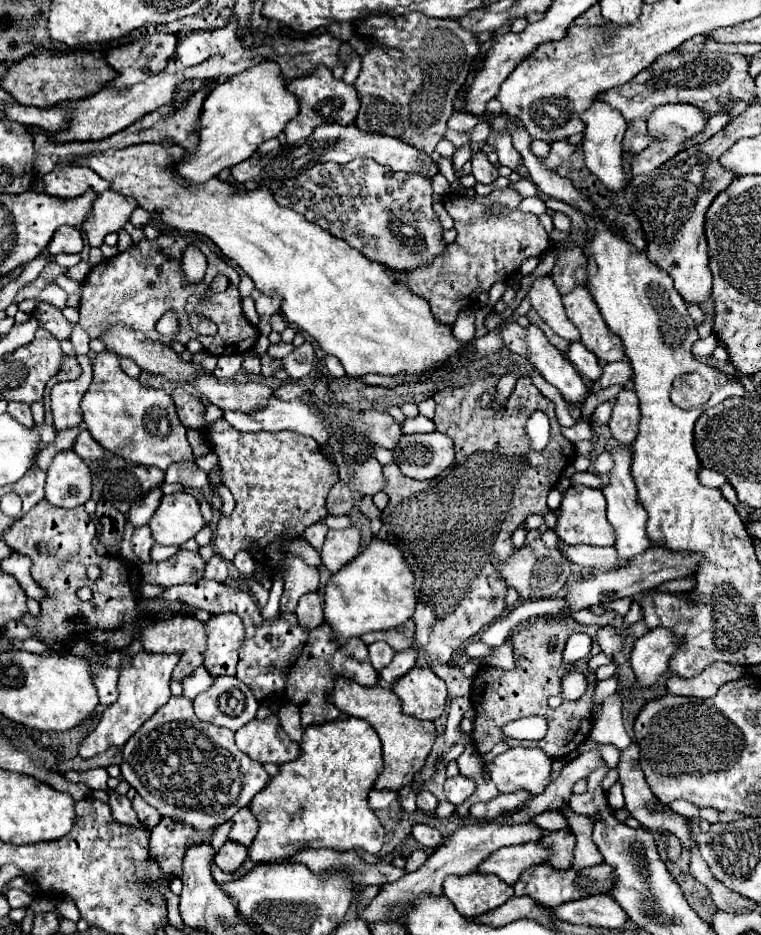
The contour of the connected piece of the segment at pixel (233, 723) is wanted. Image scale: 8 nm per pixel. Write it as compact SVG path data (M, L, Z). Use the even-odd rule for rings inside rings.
M216 676L216 682L212 684L212 688L208 688L206 692L202 692L200 696L194 698L194 712L200 720L212 722L216 726L230 728L232 732L236 732L238 728L242 728L244 724L254 720L256 712L258 712L258 706L260 704L254 698L252 690L244 682L236 680L234 676Z

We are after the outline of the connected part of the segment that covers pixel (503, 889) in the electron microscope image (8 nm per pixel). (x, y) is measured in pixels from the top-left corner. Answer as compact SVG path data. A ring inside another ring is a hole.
M472 872L464 876L448 876L444 882L444 896L462 916L474 918L504 904L514 896L514 888L498 876Z

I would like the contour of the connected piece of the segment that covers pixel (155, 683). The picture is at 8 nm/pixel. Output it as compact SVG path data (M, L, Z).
M138 652L132 658L132 664L128 668L120 670L120 680L118 680L118 700L110 704L98 726L82 740L80 744L80 756L82 758L92 758L110 746L122 748L128 738L158 710L162 708L168 698L170 698L170 674L176 668L180 660L180 654L148 654L148 652Z

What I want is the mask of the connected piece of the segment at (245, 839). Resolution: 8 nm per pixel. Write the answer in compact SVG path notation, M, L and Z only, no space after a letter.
M240 808L240 812L236 812L232 816L232 830L230 830L230 840L240 842L244 846L250 846L256 832L258 832L258 822L252 816L250 808Z

